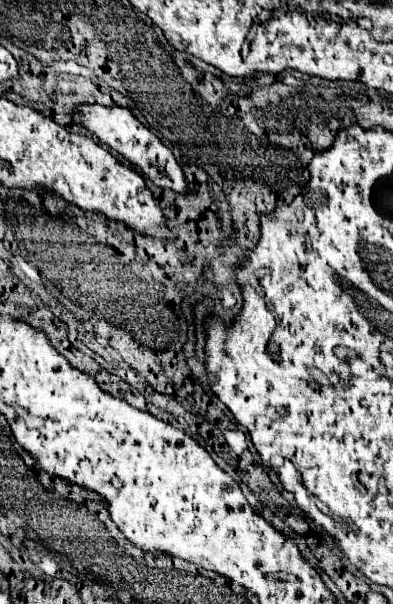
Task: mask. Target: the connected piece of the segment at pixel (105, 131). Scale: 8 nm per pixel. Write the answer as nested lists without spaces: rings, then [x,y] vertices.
[[[97,103],[95,105],[81,105],[79,113],[75,113],[73,119],[75,119],[77,125],[81,125],[83,129],[97,135],[101,143],[115,149],[125,159],[129,159],[135,167],[139,167],[141,173],[145,177],[149,177],[155,185],[171,189],[171,191],[181,193],[181,195],[191,193],[191,187],[187,185],[185,175],[183,175],[181,167],[177,165],[171,149],[165,147],[161,143],[161,139],[151,129],[143,127],[129,109],[125,109],[125,107],[103,107],[103,105],[97,105]]]

